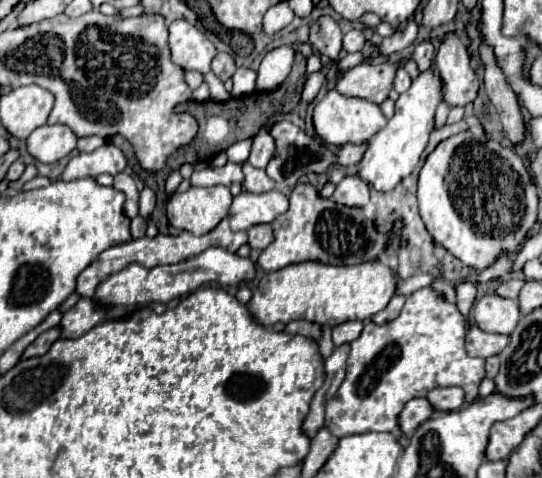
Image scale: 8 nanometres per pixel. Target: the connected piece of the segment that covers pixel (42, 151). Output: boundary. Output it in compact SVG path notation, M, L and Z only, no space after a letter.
M45 124L33 130L31 136L27 138L27 152L37 162L51 164L71 154L75 150L75 142L77 136L71 132L71 128L63 124L55 124L55 126Z

